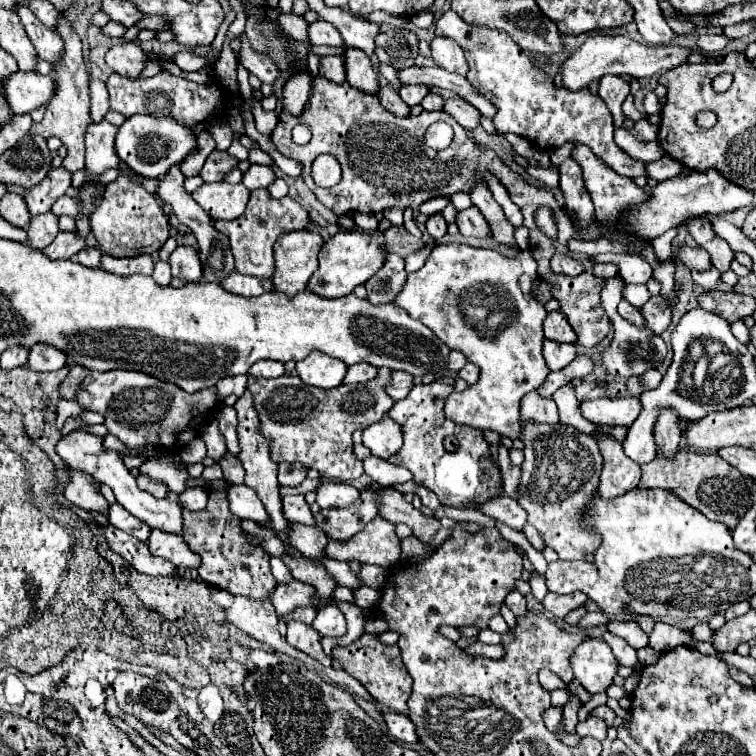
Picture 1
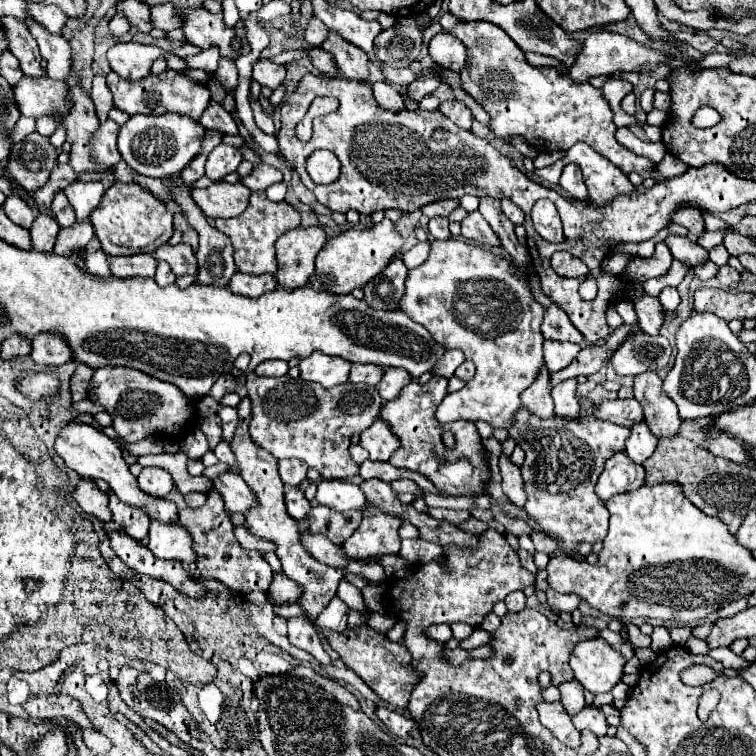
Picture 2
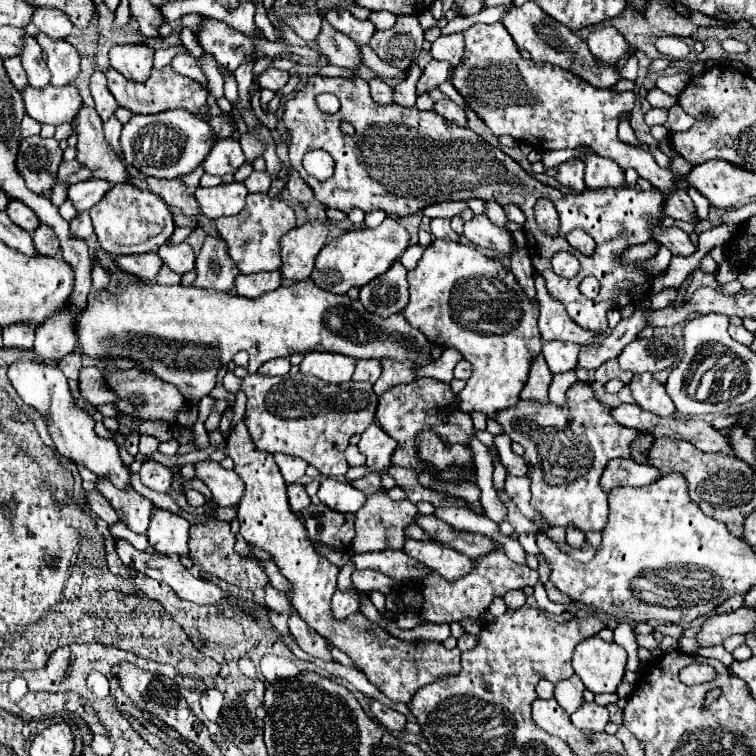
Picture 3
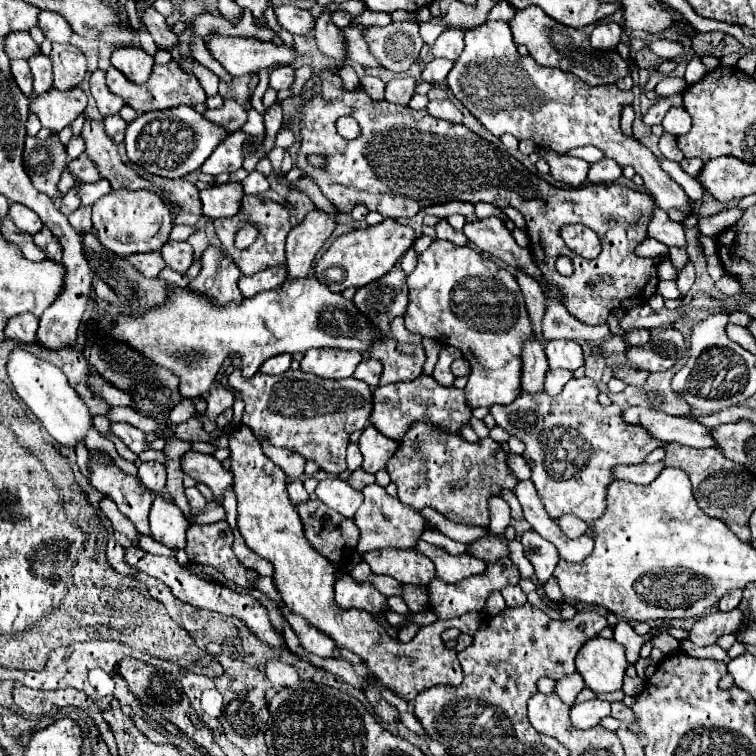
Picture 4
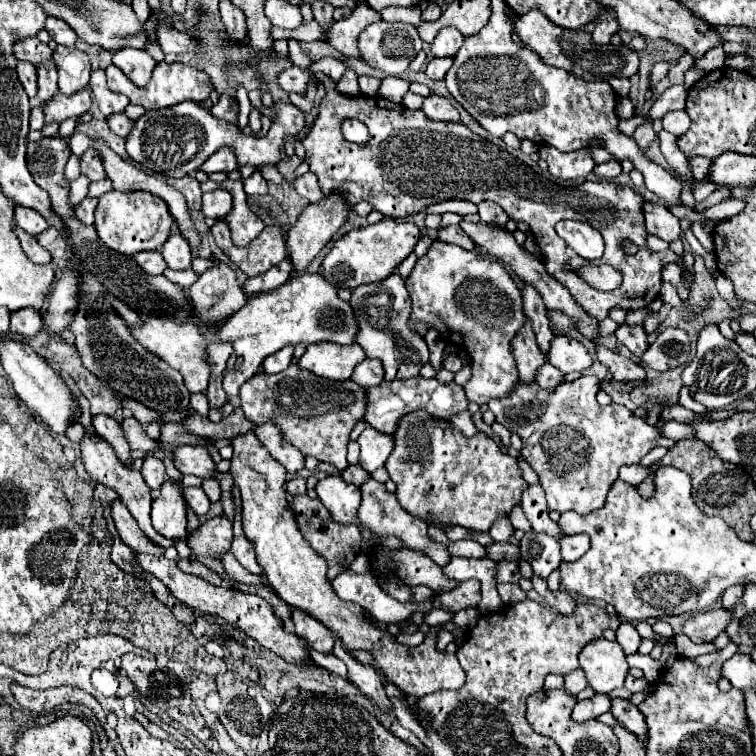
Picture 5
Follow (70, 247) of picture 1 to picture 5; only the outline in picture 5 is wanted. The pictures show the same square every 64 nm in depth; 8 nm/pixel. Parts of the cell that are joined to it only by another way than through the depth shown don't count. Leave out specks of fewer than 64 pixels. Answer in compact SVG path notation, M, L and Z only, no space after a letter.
M84 198L76 208L74 208L74 216L76 220L80 220L82 224L94 224L94 208L96 208L98 200L94 198Z

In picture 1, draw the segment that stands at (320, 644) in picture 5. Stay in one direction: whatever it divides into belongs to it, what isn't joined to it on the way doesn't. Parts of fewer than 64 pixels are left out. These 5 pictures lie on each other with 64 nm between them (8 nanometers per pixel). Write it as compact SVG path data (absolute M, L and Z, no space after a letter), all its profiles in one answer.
M288 622L288 636L286 636L288 644L298 648L300 652L312 656L314 660L318 660L322 666L330 666L332 658L328 654L324 654L322 646L320 646L320 636L314 632L312 626L306 626L304 622Z

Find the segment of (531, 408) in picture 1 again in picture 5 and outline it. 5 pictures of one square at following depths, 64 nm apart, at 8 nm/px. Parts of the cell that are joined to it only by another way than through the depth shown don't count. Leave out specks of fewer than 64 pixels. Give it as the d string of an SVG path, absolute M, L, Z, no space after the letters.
M526 322L524 328L520 328L516 338L512 340L512 352L516 356L520 382L522 384L536 384L536 372L548 360L546 360L546 356L542 354L542 350L536 344L536 338L534 338L530 322Z

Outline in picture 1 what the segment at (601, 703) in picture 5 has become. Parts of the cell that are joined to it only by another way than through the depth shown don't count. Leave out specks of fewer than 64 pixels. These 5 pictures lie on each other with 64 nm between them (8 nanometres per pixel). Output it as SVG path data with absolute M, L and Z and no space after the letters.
M588 716L584 722L578 722L576 734L578 734L580 738L592 736L592 738L596 738L596 740L602 742L602 740L606 738L606 724L604 724L604 720L600 720L600 718Z

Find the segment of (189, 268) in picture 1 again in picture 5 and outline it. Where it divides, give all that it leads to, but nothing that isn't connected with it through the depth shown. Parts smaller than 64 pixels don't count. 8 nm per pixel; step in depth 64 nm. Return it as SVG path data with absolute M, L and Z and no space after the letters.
M176 234L176 236L170 236L162 248L162 256L168 264L168 268L172 270L184 270L190 266L192 262L192 250L190 250L190 244L184 236Z

